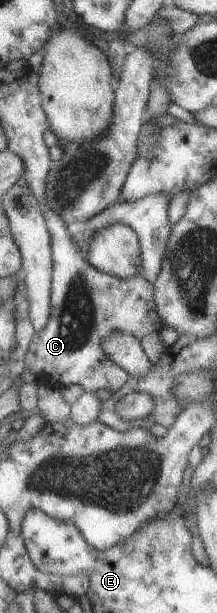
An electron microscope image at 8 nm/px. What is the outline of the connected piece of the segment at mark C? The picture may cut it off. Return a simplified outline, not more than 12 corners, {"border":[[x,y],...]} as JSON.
{"border":[[54,212],[49,314],[24,370],[113,392],[116,331],[159,332],[152,284],[93,268]]}

